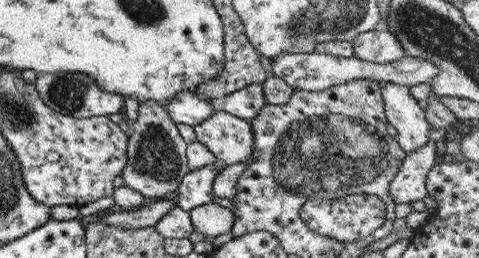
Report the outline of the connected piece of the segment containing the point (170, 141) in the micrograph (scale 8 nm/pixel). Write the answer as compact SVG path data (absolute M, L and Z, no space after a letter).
M146 100L139 105L138 118L130 123L126 166L122 170L123 186L154 200L178 190L189 172L186 159L187 144L178 133L176 123L170 120L166 104Z

